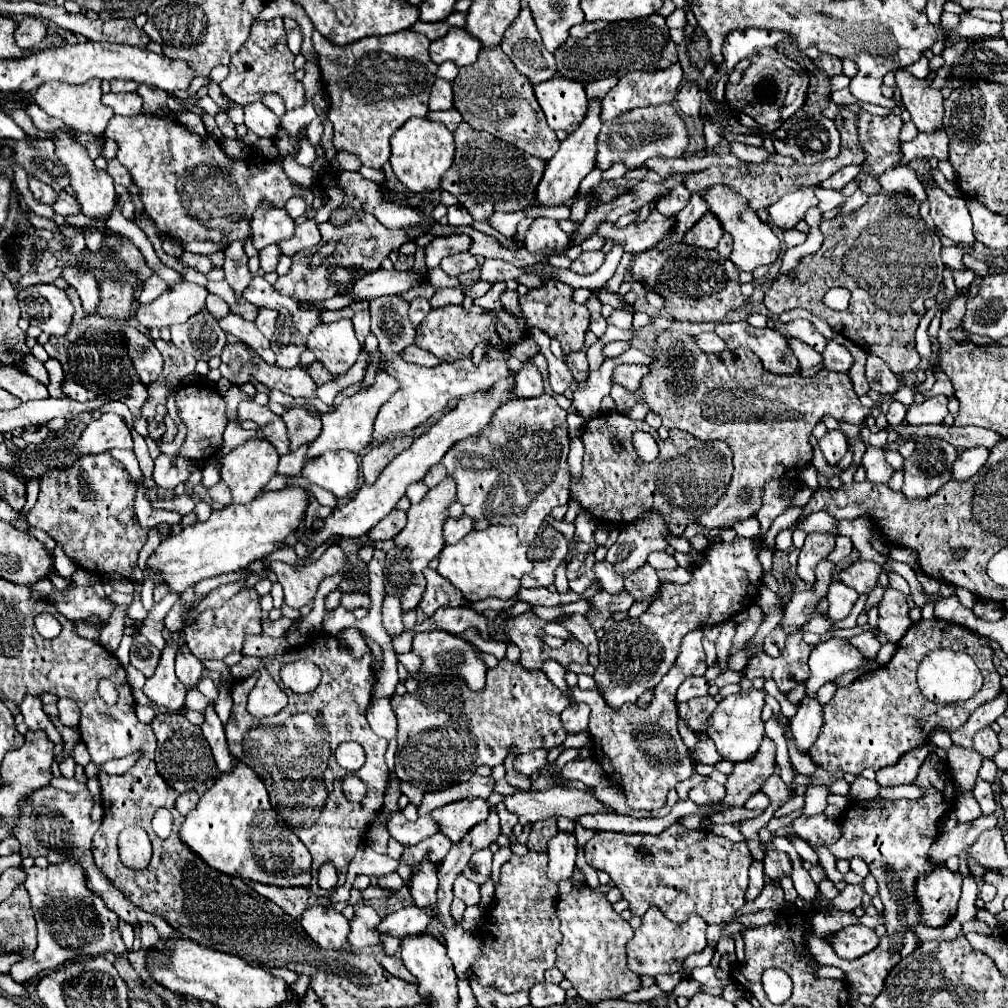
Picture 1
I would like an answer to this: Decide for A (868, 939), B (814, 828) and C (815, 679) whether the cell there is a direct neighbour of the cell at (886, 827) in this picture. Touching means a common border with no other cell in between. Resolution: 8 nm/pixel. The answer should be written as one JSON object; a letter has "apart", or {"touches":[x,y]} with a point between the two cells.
{"A":{"touches":[851,959]},"B":{"touches":[839,833]},"C":"apart"}

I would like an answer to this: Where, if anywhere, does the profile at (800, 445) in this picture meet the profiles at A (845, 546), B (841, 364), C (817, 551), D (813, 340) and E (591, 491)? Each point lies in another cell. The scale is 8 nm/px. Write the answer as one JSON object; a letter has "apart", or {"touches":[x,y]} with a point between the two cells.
{"A":"apart","B":{"touches":[834,371]},"C":"apart","D":"apart","E":{"touches":[732,461]}}

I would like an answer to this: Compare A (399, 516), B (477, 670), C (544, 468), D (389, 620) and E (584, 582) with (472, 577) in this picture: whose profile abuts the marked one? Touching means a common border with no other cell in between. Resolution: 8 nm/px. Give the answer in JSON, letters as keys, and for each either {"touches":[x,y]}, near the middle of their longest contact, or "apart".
{"A":"apart","B":"apart","C":{"touches":[515,530]},"D":"apart","E":"apart"}

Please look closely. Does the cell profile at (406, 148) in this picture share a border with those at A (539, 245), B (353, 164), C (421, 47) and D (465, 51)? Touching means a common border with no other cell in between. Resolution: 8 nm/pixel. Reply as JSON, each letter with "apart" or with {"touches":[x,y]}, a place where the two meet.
{"A":"apart","B":"apart","C":{"touches":[397,129]},"D":"apart"}

